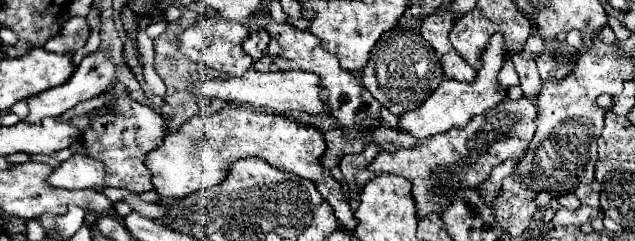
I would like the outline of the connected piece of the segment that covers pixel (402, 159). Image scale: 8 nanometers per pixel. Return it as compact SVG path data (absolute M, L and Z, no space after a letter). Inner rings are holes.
M506 98L496 108L492 108L492 112L476 116L476 120L472 120L472 124L460 132L444 132L444 136L432 136L428 144L418 144L410 150L402 148L394 154L378 152L366 168L376 174L386 172L406 178L412 184L412 200L416 204L418 218L432 214L442 216L458 190L476 188L488 178L492 168L504 160L520 160L522 152L528 148L526 144L534 136L534 120L536 104L532 104L530 98L516 102Z

